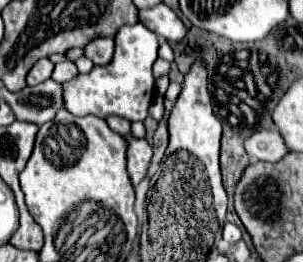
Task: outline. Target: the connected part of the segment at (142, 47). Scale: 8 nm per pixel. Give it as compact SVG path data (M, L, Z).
M143 23L127 25L115 35L115 57L111 65L95 67L87 75L77 75L75 79L63 83L65 87L65 109L77 117L95 115L107 119L111 115L125 117L129 121L145 121L147 109L155 97L155 77L151 67L157 59L159 37L145 29Z

